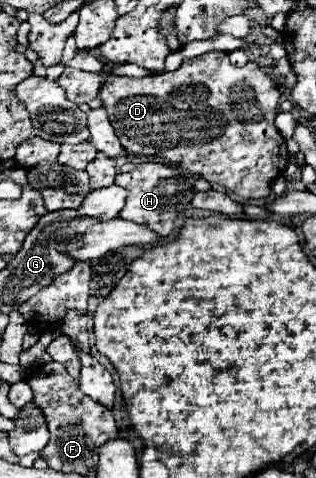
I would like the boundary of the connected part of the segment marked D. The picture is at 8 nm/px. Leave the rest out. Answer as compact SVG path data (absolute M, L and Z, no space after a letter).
M225 51L185 59L173 73L141 79L109 75L99 93L125 151L181 165L185 171L199 173L243 199L269 197L273 179L289 163L285 139L275 127L279 97L277 81L257 63L237 67Z

